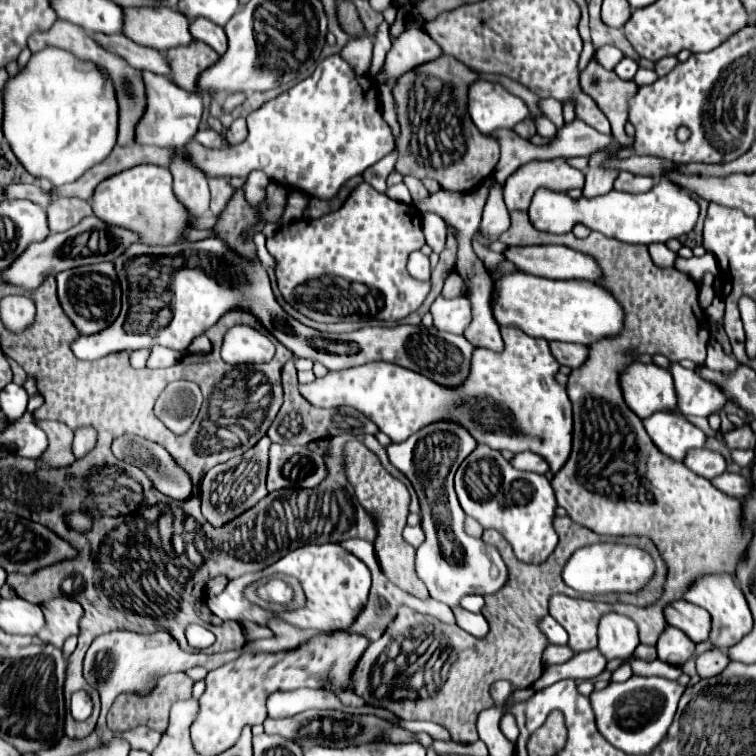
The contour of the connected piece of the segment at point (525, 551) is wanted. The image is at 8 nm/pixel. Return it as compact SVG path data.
M478 446L458 468L456 494L462 510L480 522L482 528L498 530L514 548L518 560L528 564L540 564L552 554L558 542L554 530L556 518L556 494L546 476L534 472L516 470L498 450Z

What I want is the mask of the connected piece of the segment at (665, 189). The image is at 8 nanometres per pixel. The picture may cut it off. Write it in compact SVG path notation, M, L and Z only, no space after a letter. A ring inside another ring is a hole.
M664 180L652 186L652 190L644 194L628 194L628 192L608 192L604 196L596 198L578 198L572 200L570 196L562 192L552 192L546 188L536 190L532 204L530 204L530 222L536 230L550 232L550 234L566 234L574 228L574 224L586 224L590 230L602 232L608 238L616 238L620 242L628 244L656 244L656 242L668 242L672 238L680 238L684 234L690 234L698 222L700 206L692 198L688 190L682 186Z

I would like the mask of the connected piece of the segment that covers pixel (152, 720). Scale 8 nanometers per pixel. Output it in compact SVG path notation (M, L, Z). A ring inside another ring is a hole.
M168 674L166 678L160 678L160 682L156 684L156 690L152 690L152 694L148 698L136 698L134 694L122 694L120 698L116 698L116 702L112 704L110 712L108 712L108 728L114 734L120 734L124 730L136 728L138 724L146 724L154 730L164 732L168 728L168 714L170 708L176 700L188 700L192 696L192 686L194 680L186 674Z

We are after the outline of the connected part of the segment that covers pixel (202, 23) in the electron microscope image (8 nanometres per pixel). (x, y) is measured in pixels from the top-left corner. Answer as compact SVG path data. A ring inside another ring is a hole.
M198 18L196 22L192 22L192 32L196 34L196 40L212 46L220 56L226 52L226 48L228 48L226 32L220 26L216 26L214 22L208 22L206 18Z

